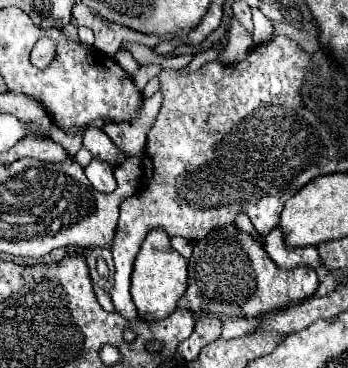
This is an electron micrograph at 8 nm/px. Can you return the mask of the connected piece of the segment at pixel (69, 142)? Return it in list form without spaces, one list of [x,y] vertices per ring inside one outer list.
[[[51,124],[51,130],[49,130],[49,138],[55,140],[57,144],[61,144],[69,156],[75,156],[79,150],[81,150],[81,138],[83,138],[83,130],[85,128],[71,128],[71,130],[61,130],[61,128],[55,128]]]

